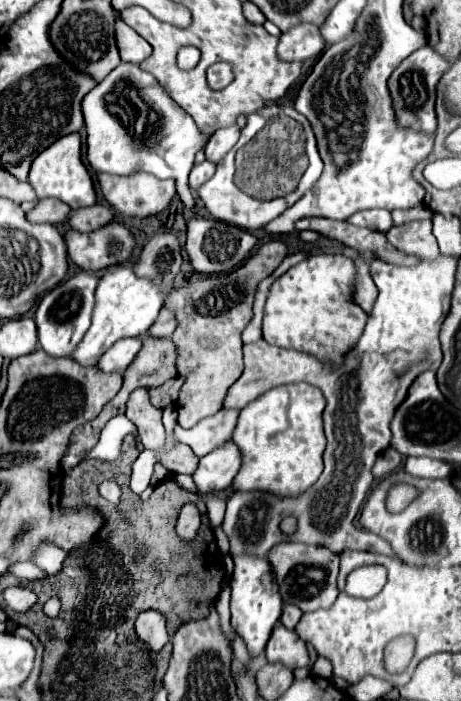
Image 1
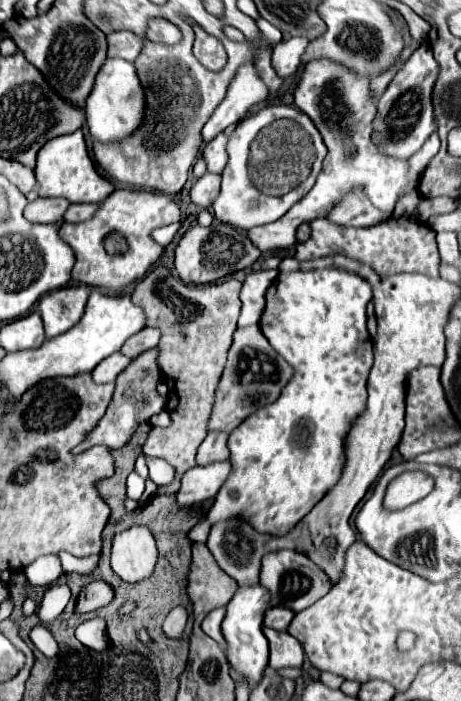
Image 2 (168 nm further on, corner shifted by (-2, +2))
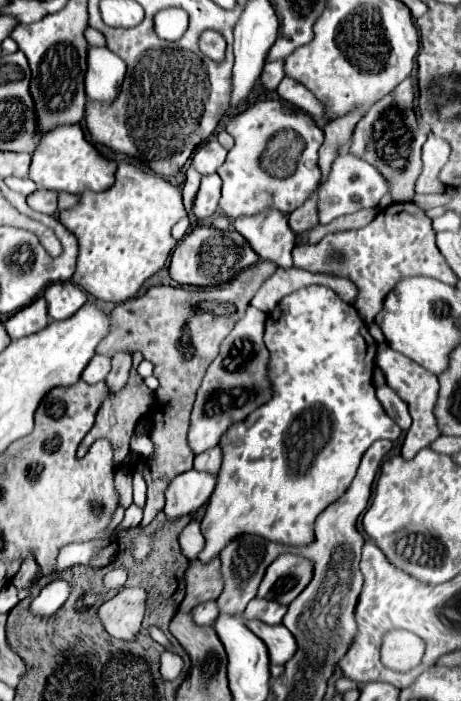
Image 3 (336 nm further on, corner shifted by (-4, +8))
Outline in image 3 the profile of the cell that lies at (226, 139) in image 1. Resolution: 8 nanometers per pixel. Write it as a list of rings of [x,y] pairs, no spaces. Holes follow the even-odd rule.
[[[210,138],[192,156],[192,168],[198,170],[202,176],[214,174],[226,160],[226,154],[228,154],[228,150],[224,150],[216,138]]]

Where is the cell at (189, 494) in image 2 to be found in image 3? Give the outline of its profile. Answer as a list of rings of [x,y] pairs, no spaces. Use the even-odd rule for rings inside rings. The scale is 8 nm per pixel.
[[[196,470],[182,472],[166,488],[164,492],[166,504],[162,512],[170,520],[192,514],[204,502],[208,502],[214,486],[216,486],[216,476],[210,476],[208,472],[196,472]]]

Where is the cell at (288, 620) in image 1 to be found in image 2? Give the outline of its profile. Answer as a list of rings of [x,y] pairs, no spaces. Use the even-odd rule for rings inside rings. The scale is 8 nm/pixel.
[[[274,606],[272,610],[266,612],[264,626],[270,626],[274,630],[286,630],[290,626],[292,618],[294,618],[292,610],[288,610],[286,606]]]

